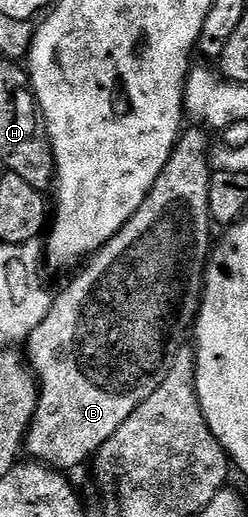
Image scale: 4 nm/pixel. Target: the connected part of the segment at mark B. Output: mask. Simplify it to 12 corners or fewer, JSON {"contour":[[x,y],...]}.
{"contour":[[209,134],[28,337],[26,453],[95,458],[158,384]]}

